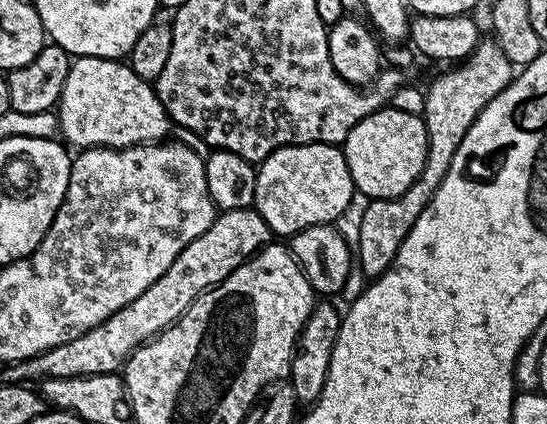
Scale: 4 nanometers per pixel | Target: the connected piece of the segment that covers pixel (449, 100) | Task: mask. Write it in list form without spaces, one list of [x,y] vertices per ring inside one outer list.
[[[492,38],[482,39],[470,56],[450,68],[453,68],[450,72],[435,77],[433,85],[425,92],[423,119],[429,149],[427,162],[419,178],[401,196],[370,200],[364,211],[355,254],[366,277],[376,278],[389,269],[395,254],[399,254],[399,246],[403,246],[403,238],[407,238],[419,214],[423,214],[423,210],[432,202],[435,190],[439,190],[439,182],[443,182],[451,166],[451,158],[455,158],[455,150],[459,150],[459,142],[463,142],[467,130],[471,130],[475,118],[485,109],[487,102],[491,102],[506,86],[512,84],[515,75],[514,64]]]

